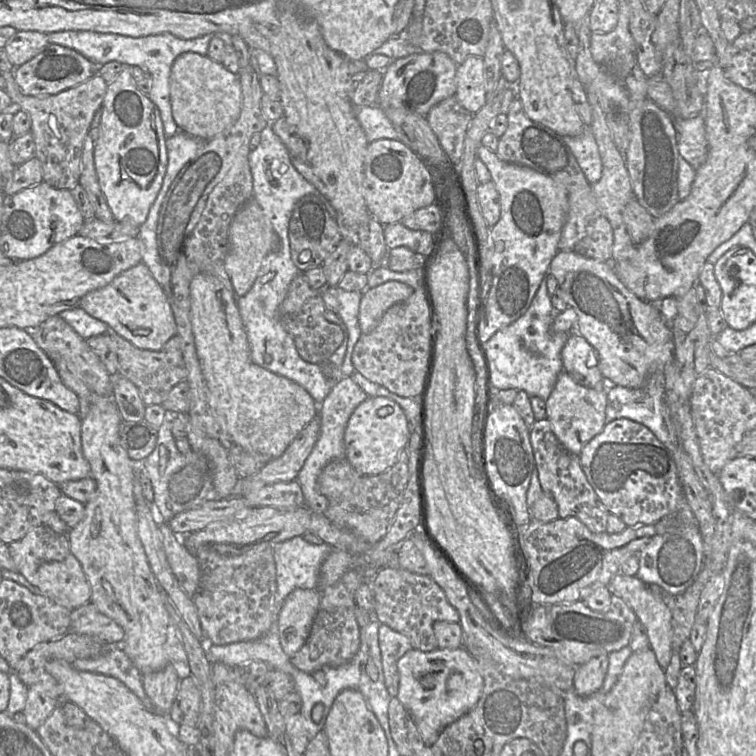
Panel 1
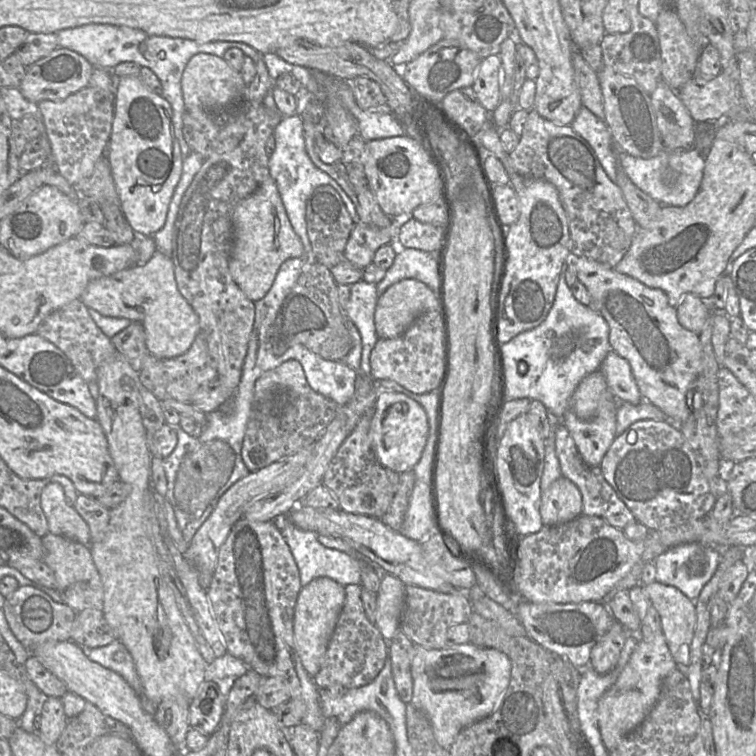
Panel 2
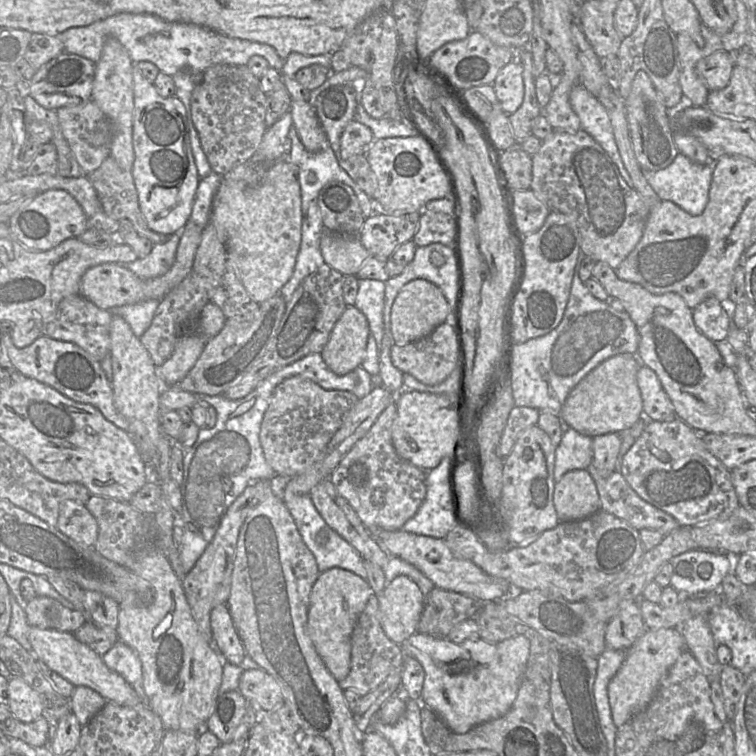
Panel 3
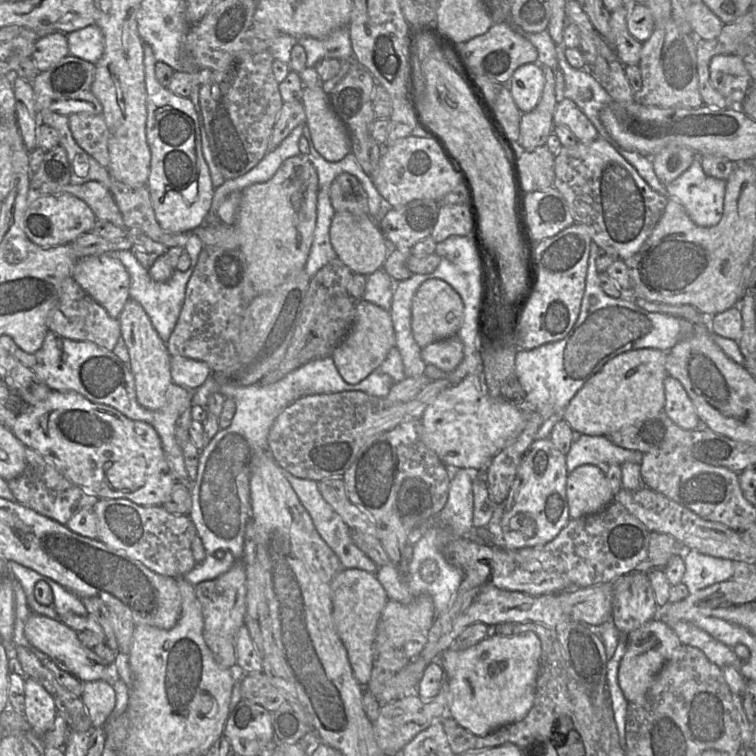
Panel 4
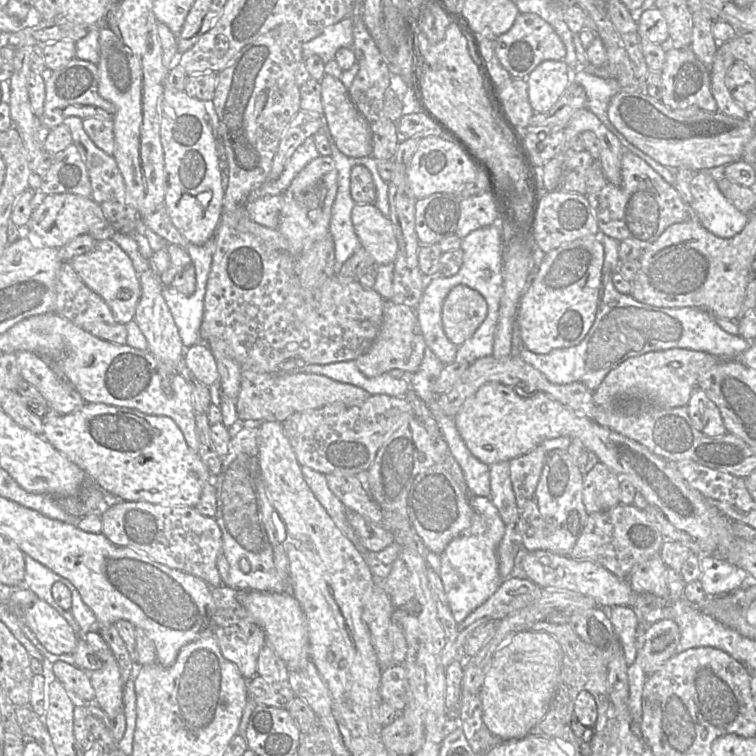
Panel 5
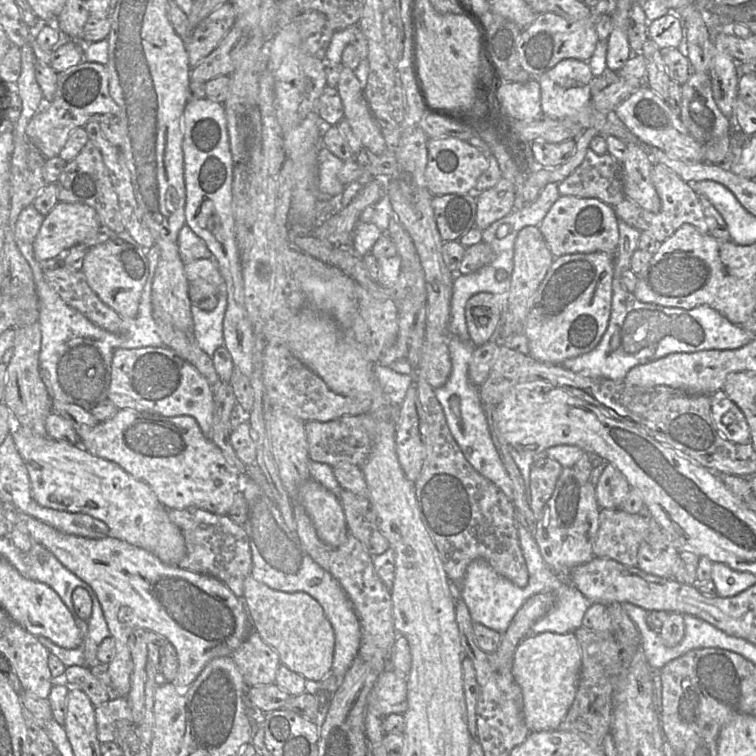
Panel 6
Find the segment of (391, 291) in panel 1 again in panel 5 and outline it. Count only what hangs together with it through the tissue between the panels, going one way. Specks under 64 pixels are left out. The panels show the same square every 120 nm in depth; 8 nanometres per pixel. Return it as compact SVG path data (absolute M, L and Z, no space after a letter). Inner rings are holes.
M465 285L453 287L441 312L447 338L457 346L469 340L485 320L487 312L487 302L480 293Z

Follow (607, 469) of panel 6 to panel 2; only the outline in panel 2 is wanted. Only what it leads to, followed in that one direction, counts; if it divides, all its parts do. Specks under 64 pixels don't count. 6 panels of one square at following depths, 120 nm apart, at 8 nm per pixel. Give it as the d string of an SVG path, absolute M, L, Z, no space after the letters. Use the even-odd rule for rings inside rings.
M561 476L542 491L540 515L544 526L555 526L582 516L583 502L579 488Z

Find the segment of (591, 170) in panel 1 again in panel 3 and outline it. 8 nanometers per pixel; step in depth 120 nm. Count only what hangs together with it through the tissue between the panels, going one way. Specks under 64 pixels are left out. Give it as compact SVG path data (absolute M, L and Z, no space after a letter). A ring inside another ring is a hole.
M580 82L570 92L570 103L580 119L582 130L588 133L608 153L630 185L605 107Z

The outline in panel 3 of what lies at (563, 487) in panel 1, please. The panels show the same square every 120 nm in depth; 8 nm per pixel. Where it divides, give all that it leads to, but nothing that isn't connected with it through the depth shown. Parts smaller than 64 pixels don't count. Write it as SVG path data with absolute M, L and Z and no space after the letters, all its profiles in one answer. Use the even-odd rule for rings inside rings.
M592 464L587 470L595 481L601 511L624 520L637 530L652 529L667 535L681 527L673 516L640 498L618 471L602 477Z

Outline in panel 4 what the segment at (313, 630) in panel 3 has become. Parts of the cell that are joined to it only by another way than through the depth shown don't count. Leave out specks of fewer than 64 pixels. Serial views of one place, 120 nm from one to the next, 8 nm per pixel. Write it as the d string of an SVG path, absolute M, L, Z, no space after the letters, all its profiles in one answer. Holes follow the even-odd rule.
M359 569L340 571L331 584L332 618L336 632L348 655L355 679L366 686L373 666L373 642L385 604L387 593L376 578L376 574Z

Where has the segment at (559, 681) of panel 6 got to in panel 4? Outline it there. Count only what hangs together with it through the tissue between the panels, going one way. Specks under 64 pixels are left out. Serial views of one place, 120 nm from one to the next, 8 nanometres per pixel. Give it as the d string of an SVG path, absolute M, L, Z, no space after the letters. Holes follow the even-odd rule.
M533 632L513 636L491 634L467 649L451 647L445 650L437 661L445 672L445 685L451 694L449 717L470 733L479 736L524 719L534 702L540 656L541 642Z

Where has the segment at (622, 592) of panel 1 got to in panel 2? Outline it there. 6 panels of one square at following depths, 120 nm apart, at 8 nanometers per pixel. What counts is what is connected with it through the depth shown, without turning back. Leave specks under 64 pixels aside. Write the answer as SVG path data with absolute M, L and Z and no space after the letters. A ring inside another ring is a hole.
M654 582L651 584L643 585L643 587L644 587L644 590L645 590L647 596L650 599L651 604L659 613L659 616L661 619L662 632L665 636L665 639L667 641L667 644L669 646L669 649L671 651L673 658L676 661L676 654L678 653L678 658L681 658L681 660L682 660L683 654L680 651L680 647L682 645L689 646L689 655L690 655L690 645L691 645L691 642L693 640L694 633L695 633L695 627L696 627L696 622L697 622L695 601L689 599L685 594L683 594L677 588L666 585L666 584Z

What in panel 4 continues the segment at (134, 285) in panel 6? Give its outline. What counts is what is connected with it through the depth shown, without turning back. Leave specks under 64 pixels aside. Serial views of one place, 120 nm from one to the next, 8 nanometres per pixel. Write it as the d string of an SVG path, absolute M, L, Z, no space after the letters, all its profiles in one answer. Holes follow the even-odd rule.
M108 253L79 258L72 277L114 319L129 299L130 277L122 263Z

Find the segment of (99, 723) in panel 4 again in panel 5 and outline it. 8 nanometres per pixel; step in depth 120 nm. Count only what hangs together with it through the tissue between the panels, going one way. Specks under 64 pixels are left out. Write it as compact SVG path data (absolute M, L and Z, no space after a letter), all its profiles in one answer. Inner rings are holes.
M114 656L103 663L101 669L90 674L91 684L95 690L94 704L110 718L122 712L123 688L122 676Z

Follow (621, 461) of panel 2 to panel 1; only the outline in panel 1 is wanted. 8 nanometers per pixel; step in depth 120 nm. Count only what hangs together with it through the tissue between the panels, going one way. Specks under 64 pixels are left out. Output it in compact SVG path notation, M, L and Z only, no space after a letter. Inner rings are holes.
M621 418L607 423L603 431L597 436L595 436L583 448L583 450L579 455L579 459L583 471L587 477L587 480L589 481L590 485L594 489L595 493L597 494L601 502L605 505L607 510L612 515L615 515L616 517L621 519L627 525L628 528L637 528L641 526L657 524L663 519L666 519L671 515L673 515L678 510L679 505L683 502L683 500L686 500L683 492L683 487L679 480L678 468L676 465L673 452L666 445L664 445L660 440L658 440L658 438L654 435L654 433L649 428L647 428L646 426L638 422L634 422L626 418Z

